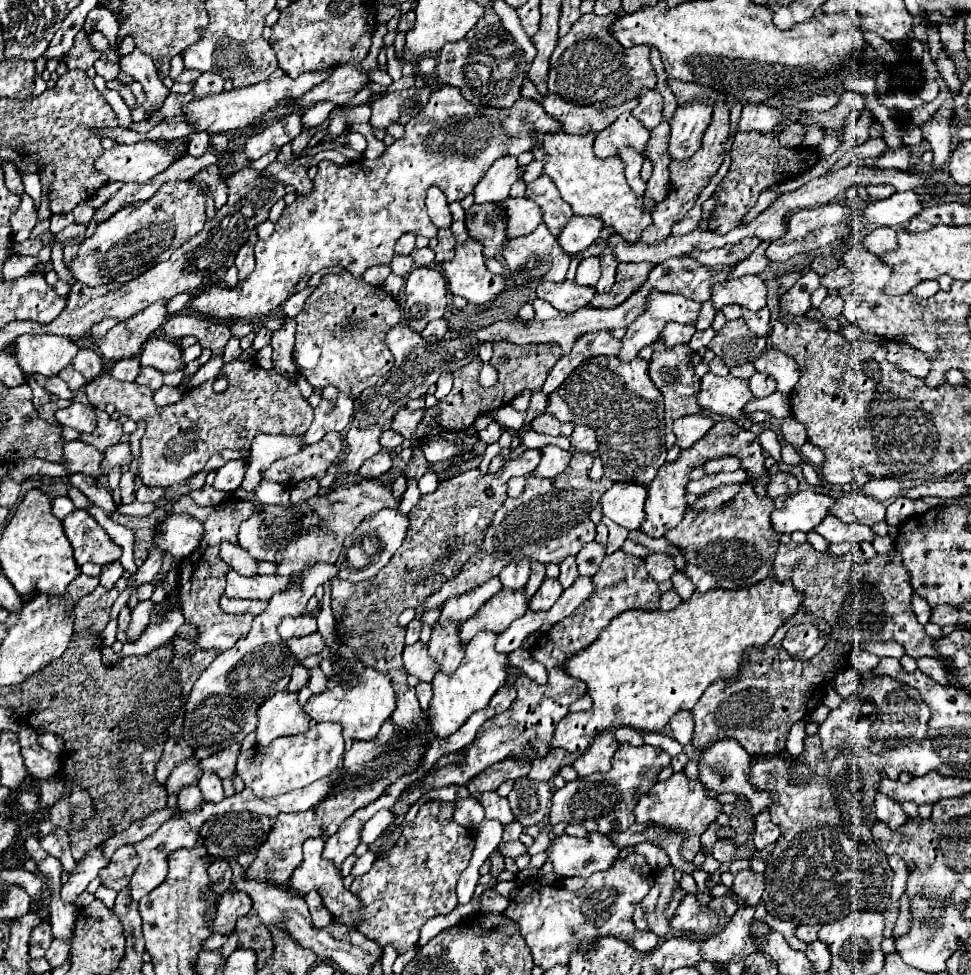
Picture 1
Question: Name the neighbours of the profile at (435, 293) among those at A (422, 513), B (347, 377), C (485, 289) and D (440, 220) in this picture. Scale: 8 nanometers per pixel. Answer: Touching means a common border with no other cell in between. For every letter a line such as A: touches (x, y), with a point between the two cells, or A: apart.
A: apart
B: touches (400, 313)
C: touches (443, 277)
D: apart

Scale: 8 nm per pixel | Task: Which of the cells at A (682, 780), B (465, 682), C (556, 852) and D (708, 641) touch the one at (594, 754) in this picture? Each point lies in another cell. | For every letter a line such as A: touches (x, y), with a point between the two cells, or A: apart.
A: apart
B: apart
C: apart
D: touches (593, 741)

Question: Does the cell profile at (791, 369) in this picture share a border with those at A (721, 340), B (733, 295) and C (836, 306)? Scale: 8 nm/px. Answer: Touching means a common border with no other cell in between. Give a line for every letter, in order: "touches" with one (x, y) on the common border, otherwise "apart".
A: touches (758, 355)
B: apart
C: apart

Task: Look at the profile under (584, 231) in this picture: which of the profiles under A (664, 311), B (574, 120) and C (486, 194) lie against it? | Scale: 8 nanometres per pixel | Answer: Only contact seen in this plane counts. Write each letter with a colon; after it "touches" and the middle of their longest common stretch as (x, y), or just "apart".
A: apart
B: apart
C: apart

